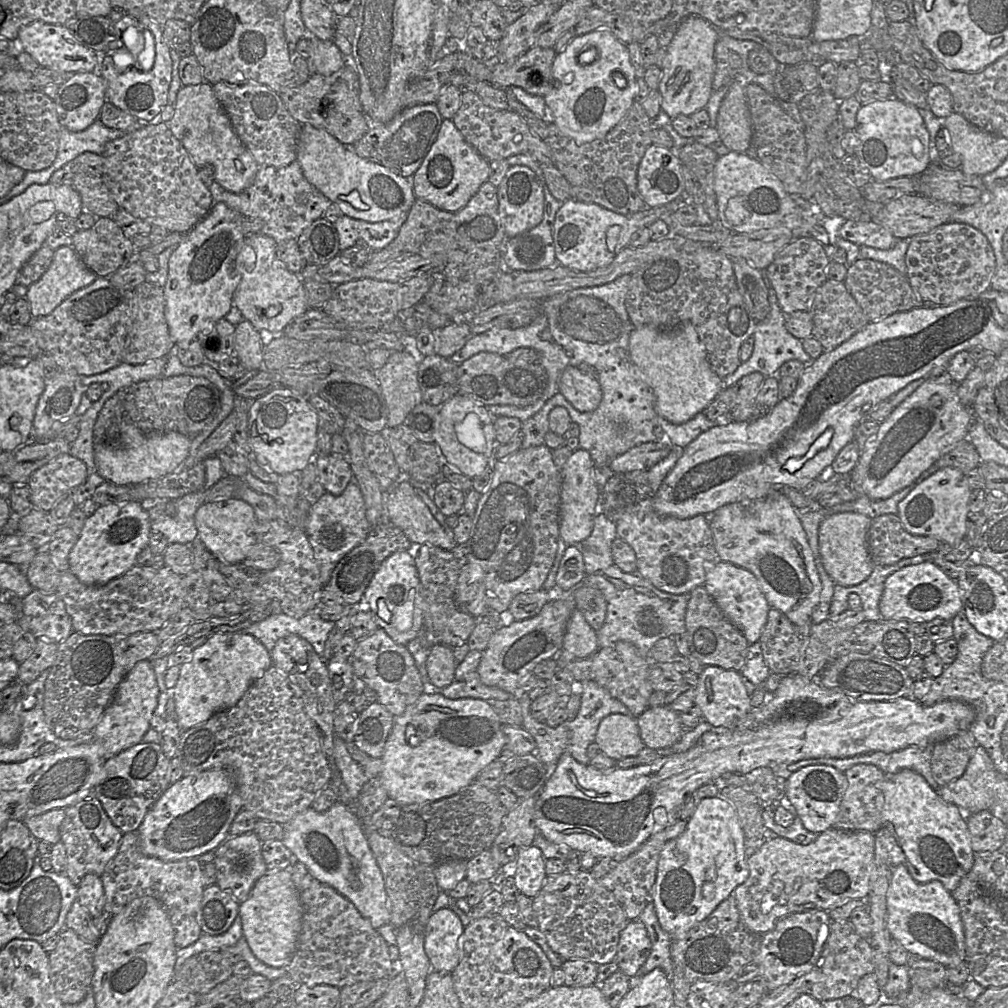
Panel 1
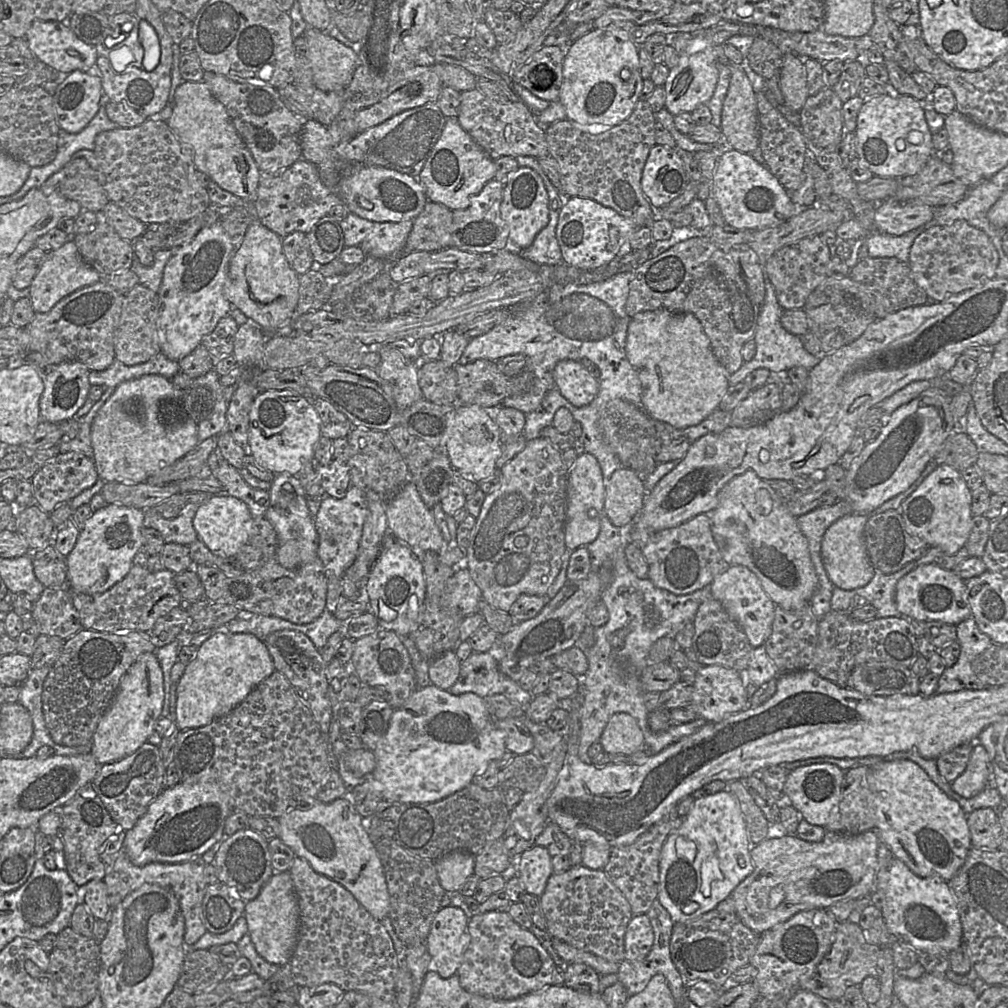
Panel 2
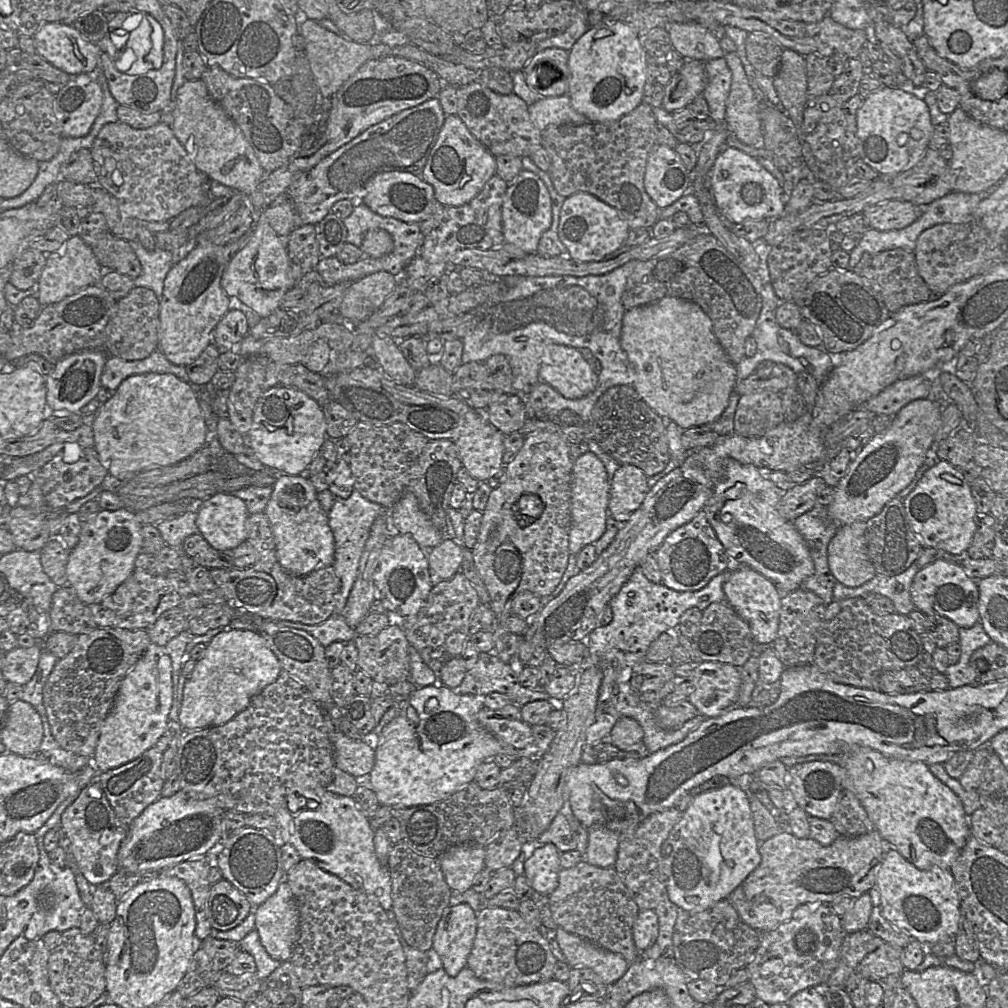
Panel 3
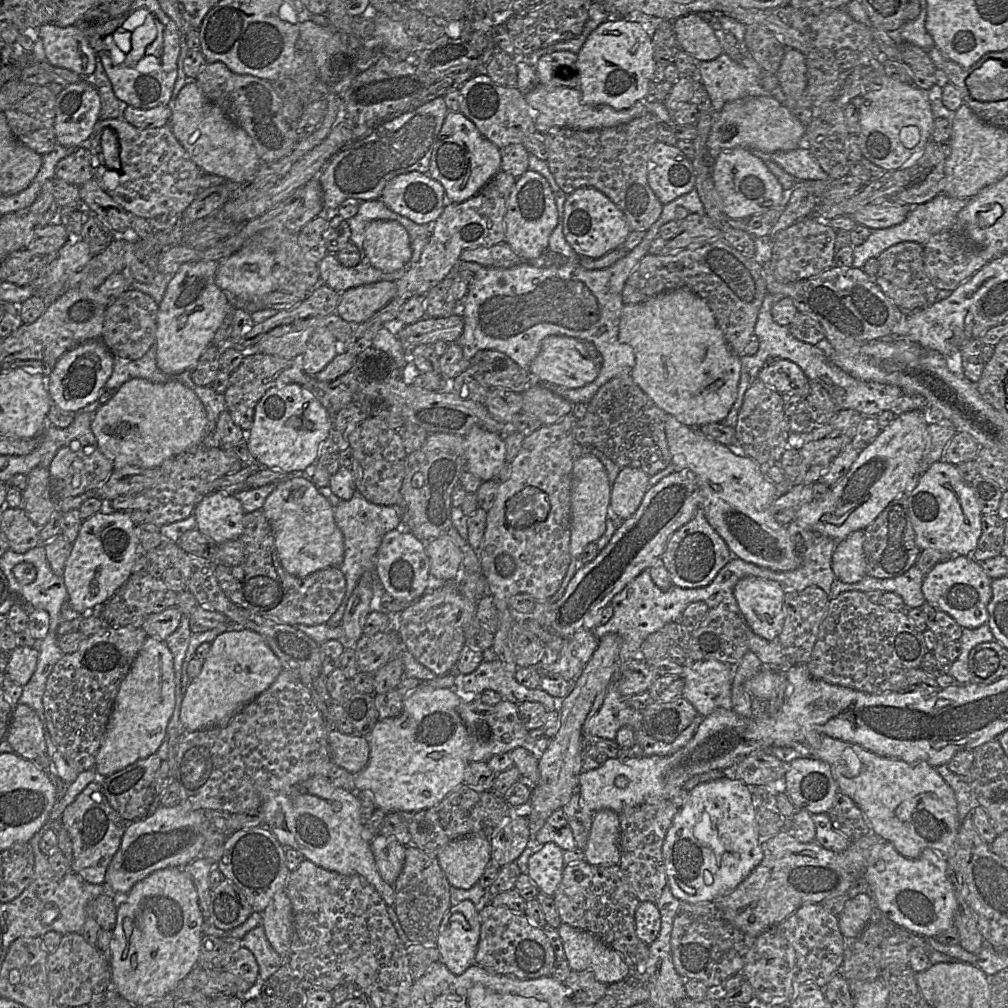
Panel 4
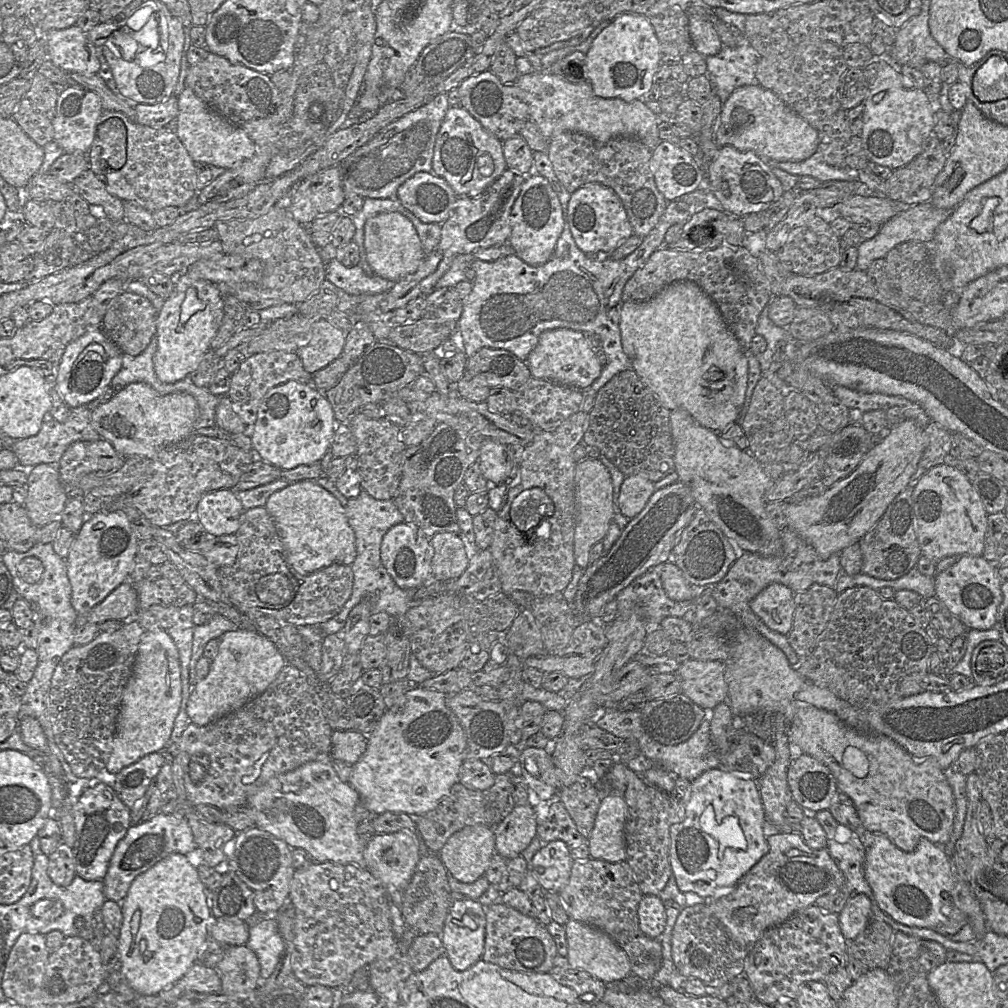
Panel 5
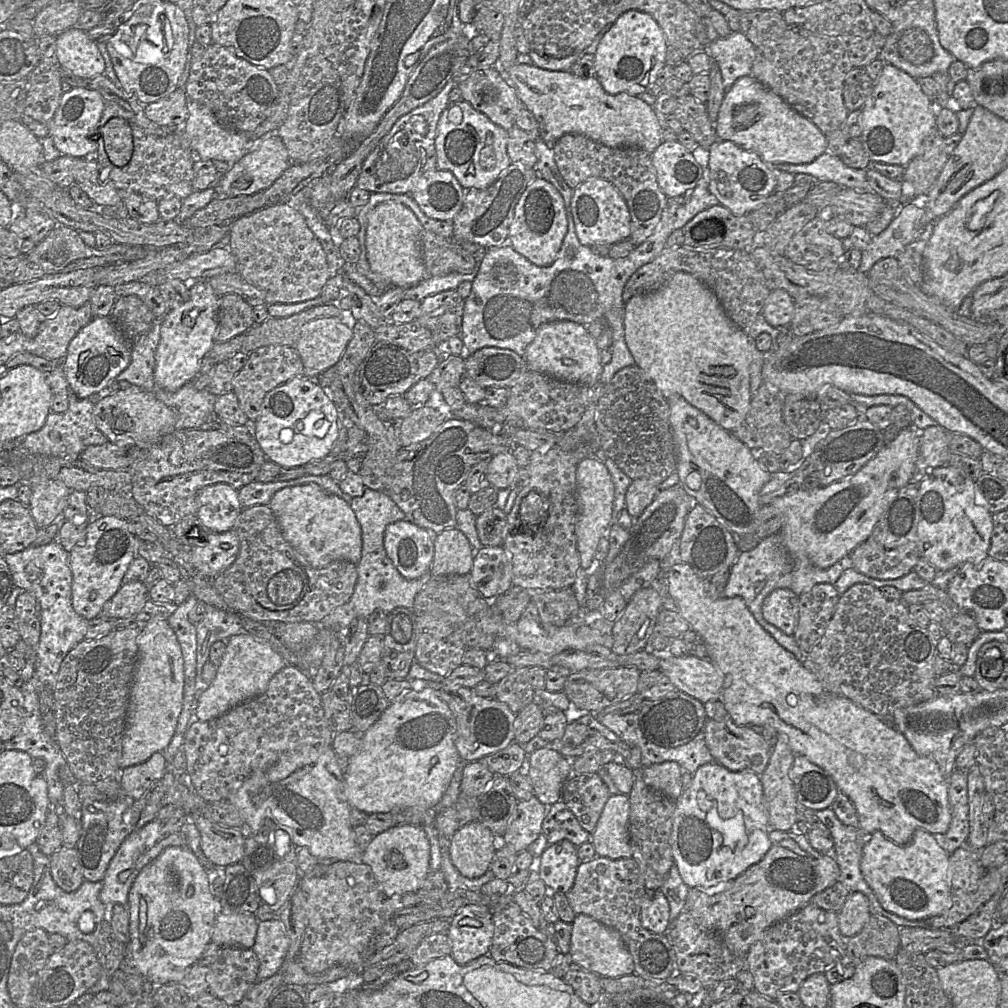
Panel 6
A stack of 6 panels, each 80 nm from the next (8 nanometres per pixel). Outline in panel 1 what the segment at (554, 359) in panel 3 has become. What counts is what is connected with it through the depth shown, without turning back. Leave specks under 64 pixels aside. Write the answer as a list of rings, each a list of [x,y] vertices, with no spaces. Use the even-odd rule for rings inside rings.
[[[568,366],[563,371],[560,393],[582,413],[596,410],[602,401],[602,390],[598,380],[585,375],[574,366]]]

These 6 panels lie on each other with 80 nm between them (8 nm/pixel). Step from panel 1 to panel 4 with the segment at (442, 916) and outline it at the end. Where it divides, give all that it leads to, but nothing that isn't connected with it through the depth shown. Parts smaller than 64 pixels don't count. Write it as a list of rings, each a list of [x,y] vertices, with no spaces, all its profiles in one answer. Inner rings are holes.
[[[470,900],[453,904],[444,915],[436,947],[440,959],[454,975],[462,974],[474,964],[480,939],[479,911]]]

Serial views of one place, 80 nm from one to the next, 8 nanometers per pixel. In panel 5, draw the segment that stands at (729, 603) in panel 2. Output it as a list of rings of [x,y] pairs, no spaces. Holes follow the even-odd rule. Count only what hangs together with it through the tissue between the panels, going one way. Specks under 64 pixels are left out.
[[[772,583],[750,602],[755,615],[771,630],[787,635],[793,624],[794,592],[780,583]]]

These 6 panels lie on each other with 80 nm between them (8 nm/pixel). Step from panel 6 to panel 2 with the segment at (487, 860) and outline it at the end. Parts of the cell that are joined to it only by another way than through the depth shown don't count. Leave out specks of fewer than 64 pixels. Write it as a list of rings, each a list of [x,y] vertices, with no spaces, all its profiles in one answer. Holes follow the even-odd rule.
[[[454,851],[435,862],[440,884],[446,892],[459,892],[467,879],[474,875],[475,856],[468,852]]]

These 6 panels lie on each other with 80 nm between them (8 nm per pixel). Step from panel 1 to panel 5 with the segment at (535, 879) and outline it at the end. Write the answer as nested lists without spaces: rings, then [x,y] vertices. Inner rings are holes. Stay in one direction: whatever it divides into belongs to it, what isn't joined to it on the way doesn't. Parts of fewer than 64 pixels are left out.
[[[564,841],[543,844],[531,862],[531,872],[545,893],[560,893],[568,883],[573,859]]]

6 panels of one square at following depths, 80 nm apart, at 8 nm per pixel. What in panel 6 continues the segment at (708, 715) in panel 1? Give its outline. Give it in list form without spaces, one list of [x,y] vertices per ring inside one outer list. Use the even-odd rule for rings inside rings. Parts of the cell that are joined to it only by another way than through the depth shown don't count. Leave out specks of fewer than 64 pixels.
[[[651,651],[660,660],[659,670],[681,691],[701,703],[720,699],[724,678],[708,658],[675,657],[667,651]]]

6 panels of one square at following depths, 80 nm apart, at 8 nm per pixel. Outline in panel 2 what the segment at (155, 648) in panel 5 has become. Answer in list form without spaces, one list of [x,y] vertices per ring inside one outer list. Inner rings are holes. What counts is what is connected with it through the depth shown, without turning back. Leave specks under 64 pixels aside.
[[[155,652],[143,653],[121,678],[114,697],[92,737],[91,754],[100,764],[112,763],[134,753],[155,731],[164,702],[164,677]]]

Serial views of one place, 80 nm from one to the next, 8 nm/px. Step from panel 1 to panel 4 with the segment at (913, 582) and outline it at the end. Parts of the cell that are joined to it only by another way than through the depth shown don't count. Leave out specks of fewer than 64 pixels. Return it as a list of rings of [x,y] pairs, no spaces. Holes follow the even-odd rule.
[[[958,556],[955,559],[937,563],[928,572],[922,584],[925,600],[949,614],[962,628],[975,629],[987,624],[988,603],[992,597],[992,579],[972,557]]]

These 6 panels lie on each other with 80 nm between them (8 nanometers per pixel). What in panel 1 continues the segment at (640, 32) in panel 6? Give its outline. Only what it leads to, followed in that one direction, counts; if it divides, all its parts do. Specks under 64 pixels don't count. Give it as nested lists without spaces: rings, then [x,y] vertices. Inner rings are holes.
[[[608,29],[577,35],[556,55],[552,75],[553,87],[544,96],[545,104],[552,112],[553,123],[578,143],[603,138],[625,116],[635,101],[639,88],[627,45]],[[590,47],[597,49],[597,59],[590,64],[580,64],[578,56]],[[618,71],[626,79],[626,86],[623,88],[618,87],[614,81],[615,72]]]

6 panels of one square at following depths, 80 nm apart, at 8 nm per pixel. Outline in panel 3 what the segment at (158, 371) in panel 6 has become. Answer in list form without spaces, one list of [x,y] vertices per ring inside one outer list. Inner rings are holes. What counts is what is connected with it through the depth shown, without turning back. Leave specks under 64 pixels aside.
[[[196,242],[187,255],[174,263],[164,281],[159,311],[158,349],[168,361],[186,366],[212,343],[212,332],[230,310],[229,297],[221,287],[222,274],[230,261],[225,245]]]

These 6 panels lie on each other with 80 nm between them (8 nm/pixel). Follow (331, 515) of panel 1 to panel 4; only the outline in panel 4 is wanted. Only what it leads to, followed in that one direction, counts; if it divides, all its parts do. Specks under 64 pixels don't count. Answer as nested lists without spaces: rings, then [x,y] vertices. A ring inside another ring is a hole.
[[[358,490],[351,499],[342,500],[334,508],[334,520],[343,534],[344,559],[339,568],[346,579],[346,592],[338,609],[326,622],[332,627],[341,625],[344,610],[361,575],[368,570],[376,569],[378,550],[385,534],[393,529],[402,530],[403,526],[397,506],[369,502]]]

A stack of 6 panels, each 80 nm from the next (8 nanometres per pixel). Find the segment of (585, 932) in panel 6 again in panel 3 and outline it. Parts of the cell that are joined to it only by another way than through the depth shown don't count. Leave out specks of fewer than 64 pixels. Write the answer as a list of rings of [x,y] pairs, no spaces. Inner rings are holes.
[[[560,927],[556,929],[556,934],[560,949],[571,968],[590,968],[608,986],[626,973],[630,963],[621,954],[606,950]]]

